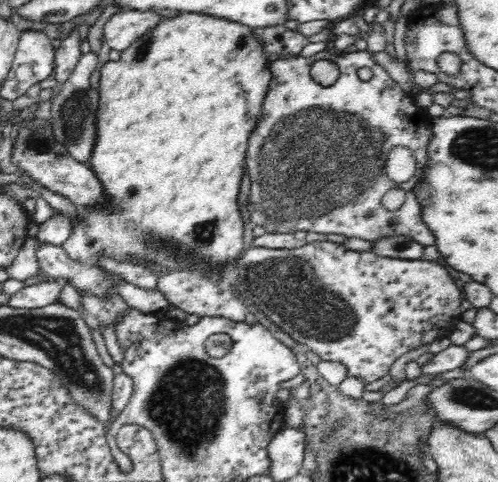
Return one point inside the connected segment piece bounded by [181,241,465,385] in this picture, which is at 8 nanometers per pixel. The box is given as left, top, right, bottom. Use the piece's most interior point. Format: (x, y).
(354, 307)

